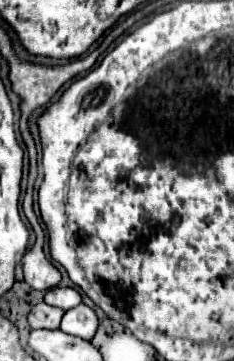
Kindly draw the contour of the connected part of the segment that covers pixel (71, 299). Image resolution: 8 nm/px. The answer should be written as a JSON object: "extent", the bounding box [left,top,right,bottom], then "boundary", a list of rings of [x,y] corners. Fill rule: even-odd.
{"extent":[44,287,82,311],"boundary":[[[54,287],[54,289],[48,289],[46,291],[44,301],[48,305],[52,305],[52,307],[60,307],[60,309],[68,311],[68,309],[80,305],[82,303],[82,297],[80,297],[80,293],[76,289],[70,289],[70,287],[66,287],[66,289],[64,287]]]}

